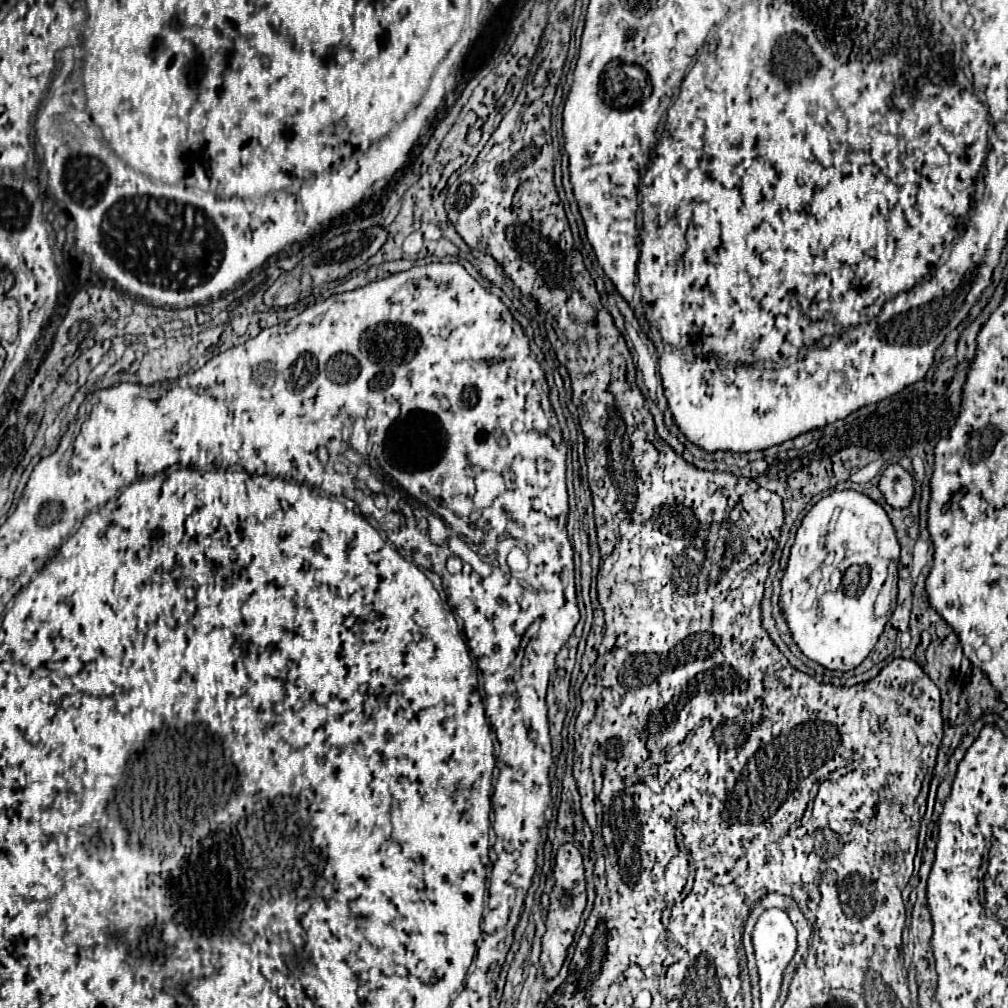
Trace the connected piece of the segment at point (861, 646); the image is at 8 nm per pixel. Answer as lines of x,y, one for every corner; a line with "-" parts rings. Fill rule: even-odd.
851,489
835,490
831,495
819,499
807,511
807,515
801,521
801,527
797,529
797,535
789,553
789,563
781,579
781,597
779,597
779,607
783,611
791,637
797,643
797,647
803,651
803,655
807,655
817,665
825,669
833,669
833,671
853,671
865,661
865,657
875,647
887,623
887,617
875,615
873,605
889,575
891,561
897,561
897,559
899,559
899,543
895,537
895,529
887,513
883,511
883,507
871,501
867,495
851,491
-
853,565
867,567
869,579
867,581
843,579
845,571

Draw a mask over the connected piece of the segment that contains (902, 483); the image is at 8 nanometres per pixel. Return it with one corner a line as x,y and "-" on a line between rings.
889,465
881,475
879,491
891,507
907,507
913,499
913,477
901,465

